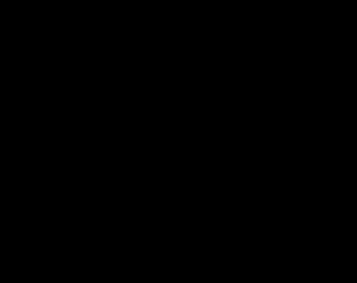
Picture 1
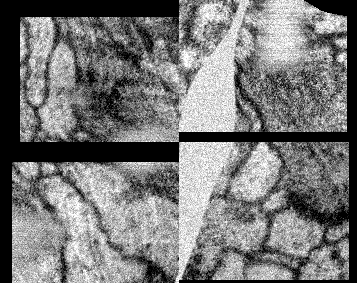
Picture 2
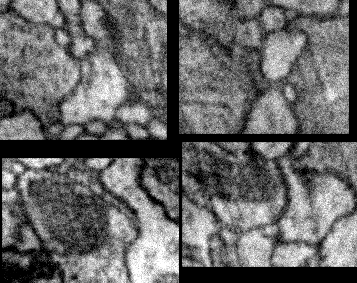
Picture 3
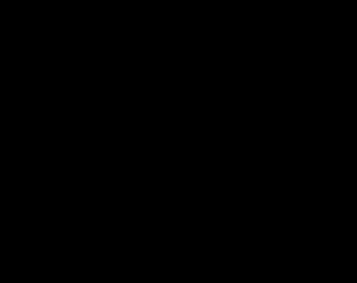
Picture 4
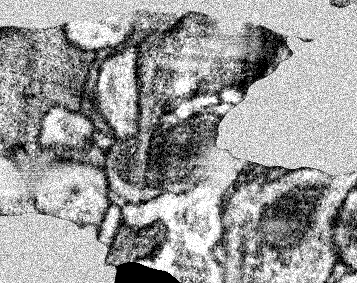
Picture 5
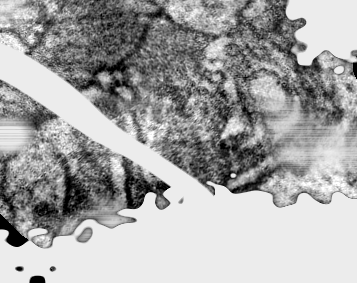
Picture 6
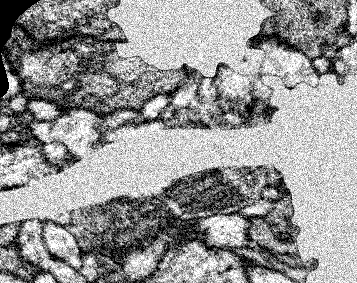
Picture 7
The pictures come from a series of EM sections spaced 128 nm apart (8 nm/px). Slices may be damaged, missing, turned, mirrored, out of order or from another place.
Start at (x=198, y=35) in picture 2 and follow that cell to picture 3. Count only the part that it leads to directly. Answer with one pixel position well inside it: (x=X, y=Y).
(x=272, y=19)

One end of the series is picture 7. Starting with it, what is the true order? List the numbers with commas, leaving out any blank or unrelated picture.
7, 5, 3, 2, 6

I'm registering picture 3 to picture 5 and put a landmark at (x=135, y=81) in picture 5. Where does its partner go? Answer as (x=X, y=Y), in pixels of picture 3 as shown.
(x=246, y=100)

